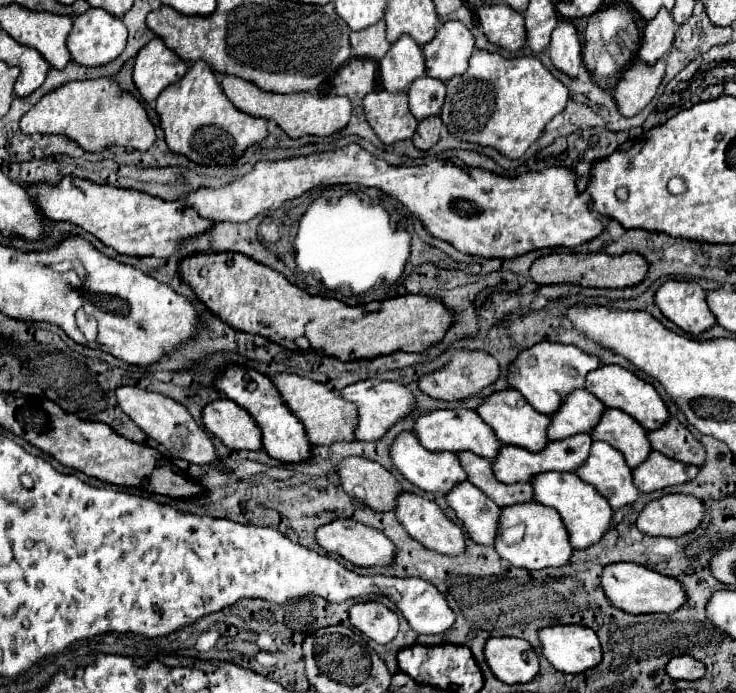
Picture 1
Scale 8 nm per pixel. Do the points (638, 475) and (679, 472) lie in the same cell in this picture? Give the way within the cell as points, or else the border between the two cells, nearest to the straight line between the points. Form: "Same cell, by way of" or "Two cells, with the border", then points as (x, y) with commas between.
Same cell, by way of (658, 470)

